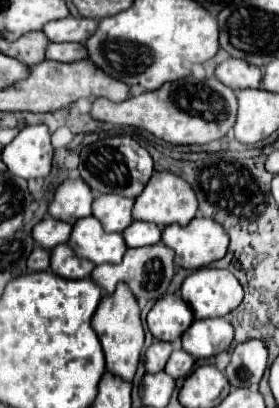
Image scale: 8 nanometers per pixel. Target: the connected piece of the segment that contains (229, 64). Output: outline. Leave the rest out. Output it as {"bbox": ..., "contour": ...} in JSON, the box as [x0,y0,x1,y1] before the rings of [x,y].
{"bbox":[216,58,262,90],"contour":[[[230,58],[216,68],[216,78],[232,90],[260,88],[262,70],[258,66],[250,66],[248,62],[238,62],[236,58]]]}

